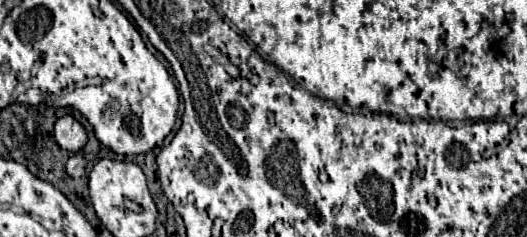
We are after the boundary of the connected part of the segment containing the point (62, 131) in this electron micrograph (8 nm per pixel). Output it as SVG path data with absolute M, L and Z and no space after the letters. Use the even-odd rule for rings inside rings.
M67 114L55 122L55 134L53 136L55 136L55 142L63 150L69 150L69 152L79 152L87 142L85 128L71 114Z

